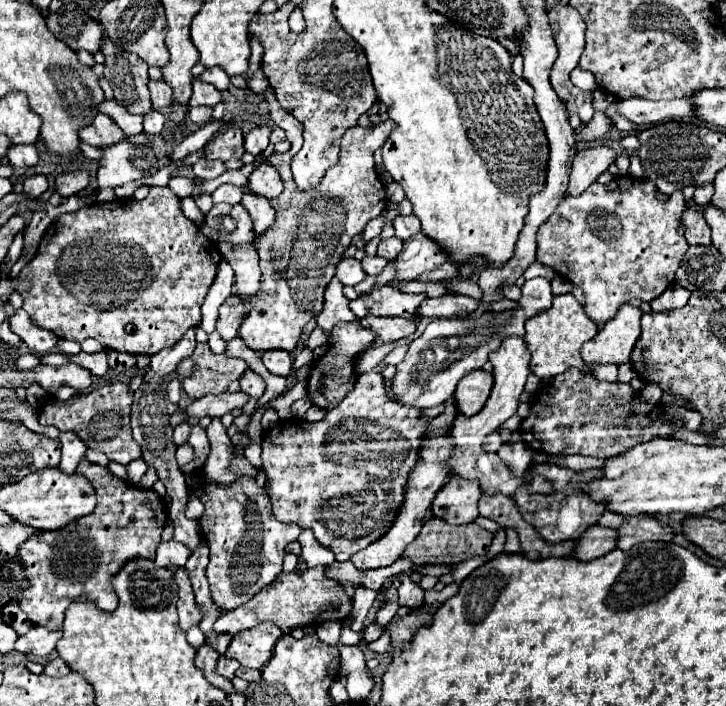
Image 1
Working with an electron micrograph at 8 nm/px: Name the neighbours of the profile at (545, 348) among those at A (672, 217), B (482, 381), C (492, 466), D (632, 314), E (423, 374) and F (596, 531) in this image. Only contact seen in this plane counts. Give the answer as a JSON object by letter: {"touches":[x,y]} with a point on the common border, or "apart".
{"A":{"touches":[589,317]},"B":"apart","C":{"touches":[529,353]},"D":{"touches":[582,345]},"E":{"touches":[524,329]},"F":"apart"}

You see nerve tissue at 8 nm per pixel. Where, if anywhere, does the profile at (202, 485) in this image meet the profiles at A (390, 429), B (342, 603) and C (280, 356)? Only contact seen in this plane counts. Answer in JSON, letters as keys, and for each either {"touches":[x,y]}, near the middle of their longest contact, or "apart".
{"A":{"touches":[279,518]},"B":{"touches":[252,595]},"C":"apart"}

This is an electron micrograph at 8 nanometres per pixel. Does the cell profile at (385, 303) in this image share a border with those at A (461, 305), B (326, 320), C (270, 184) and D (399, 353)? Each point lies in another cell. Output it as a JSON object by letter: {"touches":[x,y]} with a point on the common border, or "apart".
{"A":{"touches":[419,305]},"B":{"touches":[352,311]},"C":"apart","D":"apart"}

